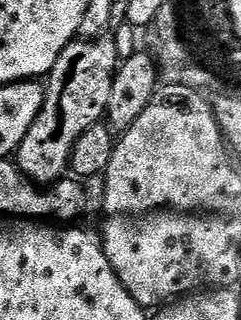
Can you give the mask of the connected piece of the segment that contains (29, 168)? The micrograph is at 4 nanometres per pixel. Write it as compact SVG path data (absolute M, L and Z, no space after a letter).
M110 36L93 40L75 40L66 45L64 52L60 52L56 64L44 82L46 95L44 104L40 108L40 116L36 116L36 120L32 120L32 128L28 128L24 140L16 151L16 161L18 167L24 172L24 176L28 176L40 186L53 186L61 178L67 177L72 148L76 148L76 140L80 140L80 136L84 136L84 132L88 132L88 128L92 128L92 124L103 121L106 117L108 96L112 93L114 72L119 65L116 44L113 37Z

